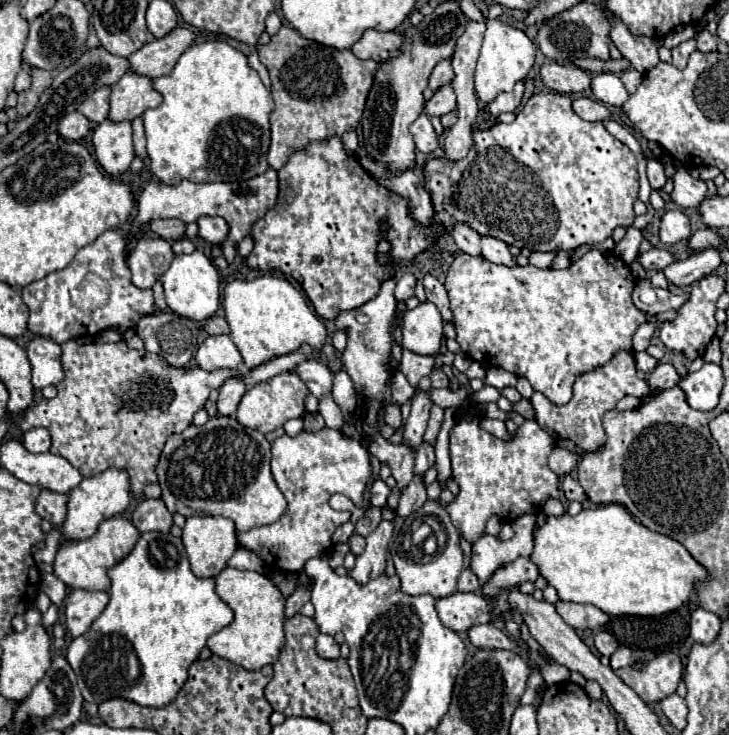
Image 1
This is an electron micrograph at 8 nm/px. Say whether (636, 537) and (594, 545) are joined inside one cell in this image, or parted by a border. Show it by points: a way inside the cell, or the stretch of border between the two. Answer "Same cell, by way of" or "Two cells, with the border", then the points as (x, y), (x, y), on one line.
Same cell, by way of (617, 545)

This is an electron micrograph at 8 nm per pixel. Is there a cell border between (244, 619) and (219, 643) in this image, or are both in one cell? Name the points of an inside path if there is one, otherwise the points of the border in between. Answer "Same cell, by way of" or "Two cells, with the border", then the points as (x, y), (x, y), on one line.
Same cell, by way of (231, 631)

